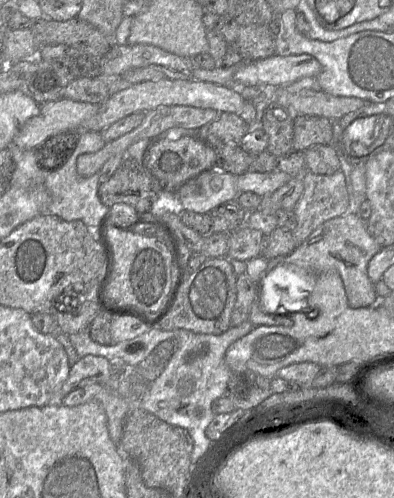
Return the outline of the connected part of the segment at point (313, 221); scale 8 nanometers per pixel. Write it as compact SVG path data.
M341 170L331 175L314 174L306 171L301 179L304 184L304 191L293 209L297 226L292 234L297 245L304 242L324 222L345 215L351 210L346 178Z

